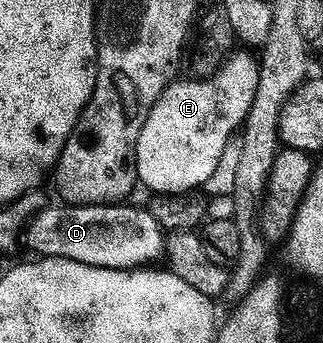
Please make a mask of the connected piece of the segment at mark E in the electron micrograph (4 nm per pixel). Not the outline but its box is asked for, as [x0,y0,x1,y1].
[135,53,259,194]

